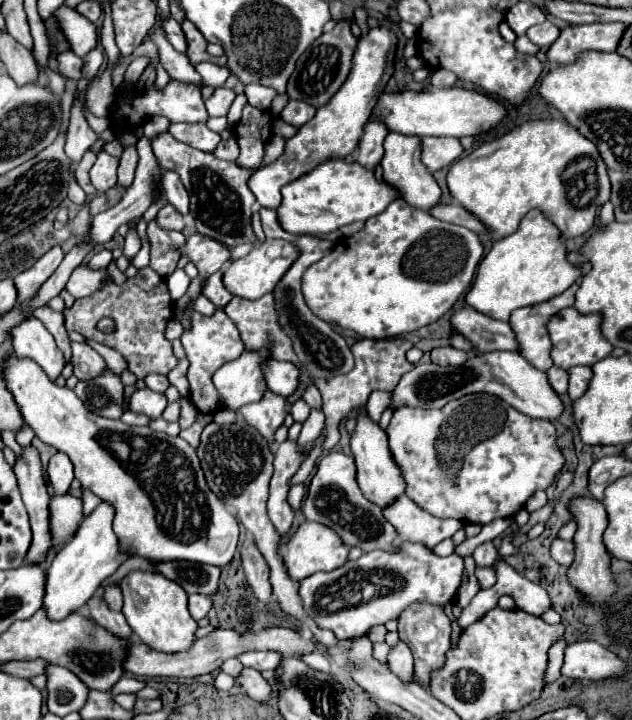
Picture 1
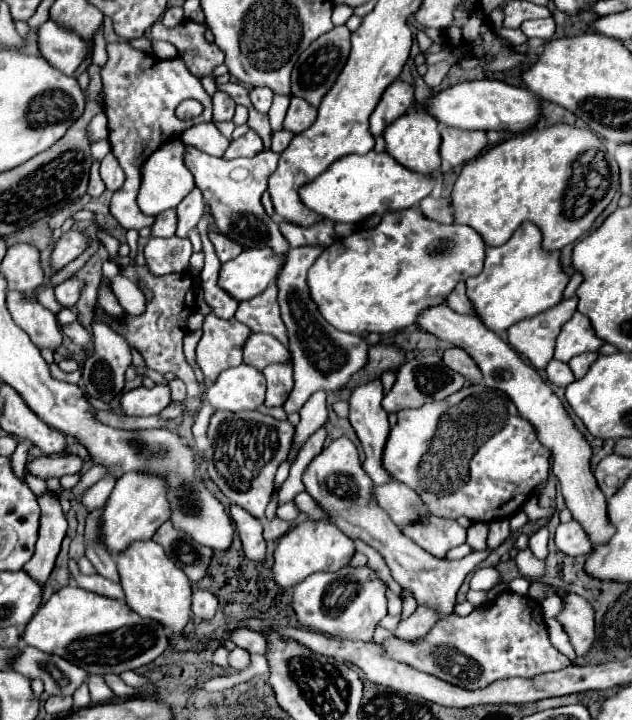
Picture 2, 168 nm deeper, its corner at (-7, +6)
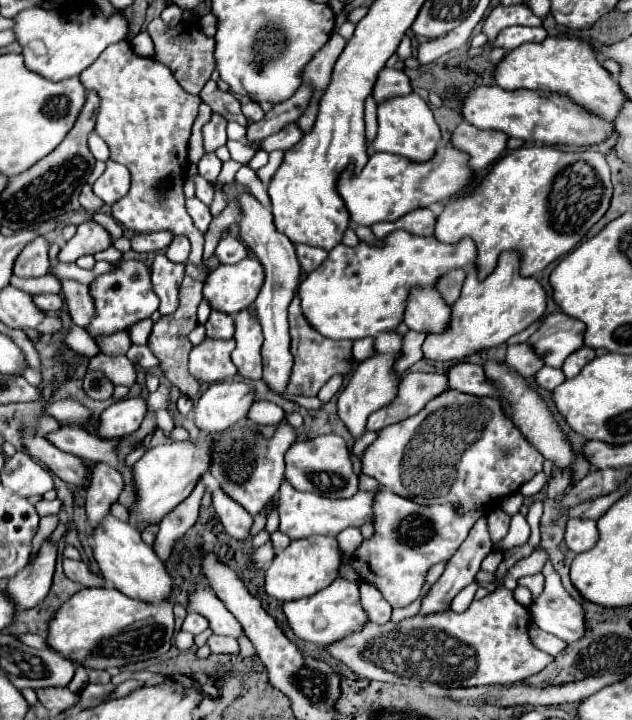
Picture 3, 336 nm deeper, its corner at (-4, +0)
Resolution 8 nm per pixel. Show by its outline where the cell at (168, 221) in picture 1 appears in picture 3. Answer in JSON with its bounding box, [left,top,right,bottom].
[130,230,174,252]

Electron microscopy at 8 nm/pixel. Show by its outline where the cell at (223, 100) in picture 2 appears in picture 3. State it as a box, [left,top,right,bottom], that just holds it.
[202,114,226,152]

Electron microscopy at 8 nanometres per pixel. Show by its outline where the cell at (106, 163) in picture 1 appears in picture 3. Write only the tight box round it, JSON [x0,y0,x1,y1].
[94,160,130,204]

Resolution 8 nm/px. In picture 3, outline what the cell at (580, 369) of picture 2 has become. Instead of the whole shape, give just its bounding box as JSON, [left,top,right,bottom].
[562,346,594,378]

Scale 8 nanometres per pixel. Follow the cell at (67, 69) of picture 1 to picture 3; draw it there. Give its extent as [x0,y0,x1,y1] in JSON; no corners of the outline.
[12,2,128,82]

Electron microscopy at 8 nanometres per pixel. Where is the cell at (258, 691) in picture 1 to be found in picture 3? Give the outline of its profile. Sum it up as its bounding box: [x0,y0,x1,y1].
[208,636,240,654]

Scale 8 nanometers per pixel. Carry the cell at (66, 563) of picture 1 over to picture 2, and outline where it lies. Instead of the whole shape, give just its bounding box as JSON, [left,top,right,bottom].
[103,474,171,552]

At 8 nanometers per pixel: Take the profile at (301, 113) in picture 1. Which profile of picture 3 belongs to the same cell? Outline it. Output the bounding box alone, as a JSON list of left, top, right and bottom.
[262,122,304,152]

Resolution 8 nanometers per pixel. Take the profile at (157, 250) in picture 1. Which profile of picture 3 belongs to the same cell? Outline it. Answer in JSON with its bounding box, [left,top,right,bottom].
[150,254,186,314]

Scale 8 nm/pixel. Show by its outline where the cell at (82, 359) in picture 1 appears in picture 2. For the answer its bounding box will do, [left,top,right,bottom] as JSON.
[61,322,93,354]

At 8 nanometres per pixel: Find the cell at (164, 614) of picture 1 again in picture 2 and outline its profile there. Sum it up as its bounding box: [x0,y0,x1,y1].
[115,540,191,632]

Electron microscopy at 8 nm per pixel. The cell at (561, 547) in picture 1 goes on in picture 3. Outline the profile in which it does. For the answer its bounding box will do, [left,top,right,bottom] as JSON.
[564,518,598,554]

